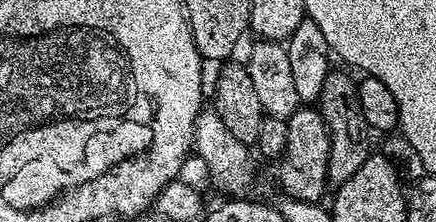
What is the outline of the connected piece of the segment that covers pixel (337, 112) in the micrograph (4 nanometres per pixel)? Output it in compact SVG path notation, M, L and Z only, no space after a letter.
M337 68L330 69L327 80L323 80L323 92L319 99L319 109L325 117L325 127L329 130L329 163L327 164L328 185L336 188L342 186L368 160L371 147L369 125L363 120L363 108L359 108L357 82L352 73L344 74Z

